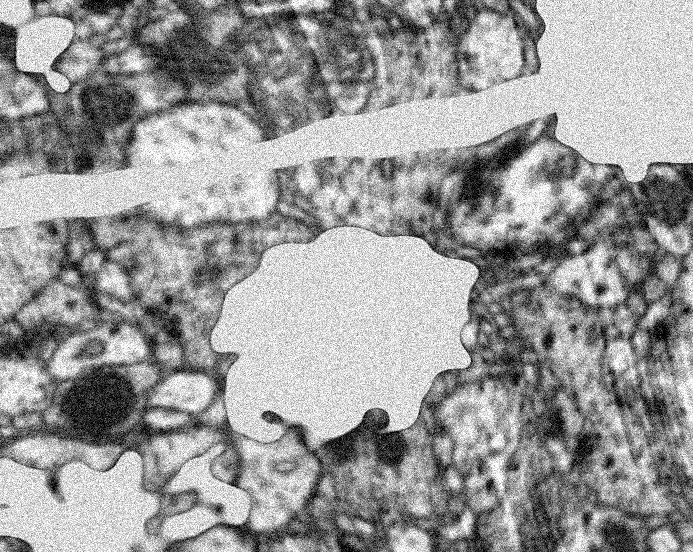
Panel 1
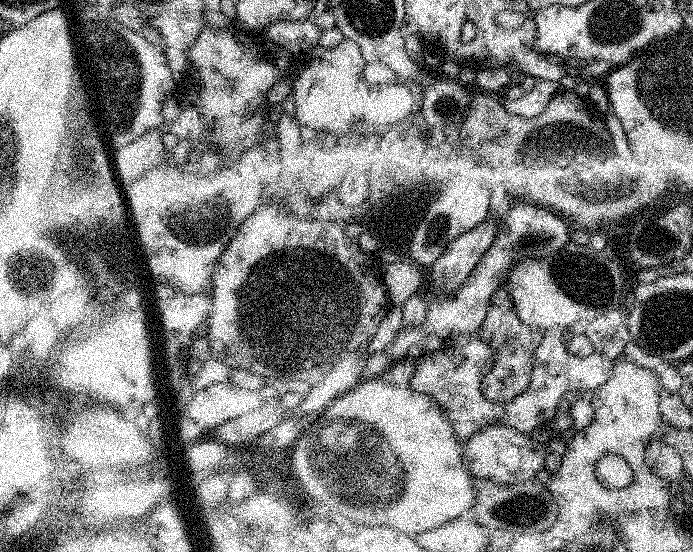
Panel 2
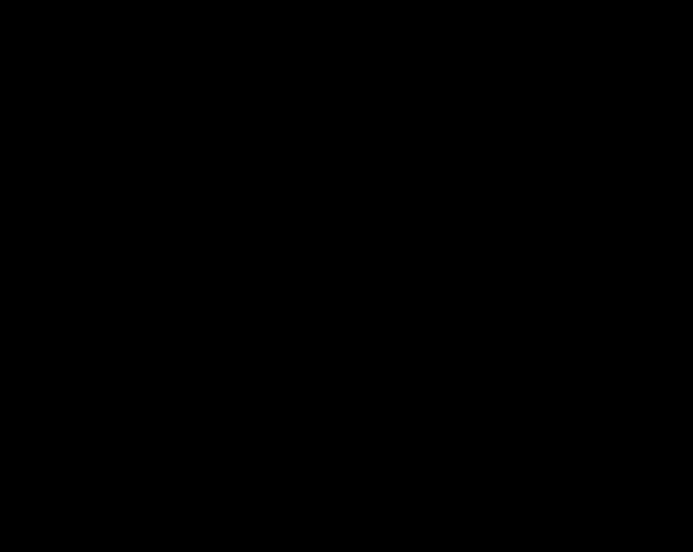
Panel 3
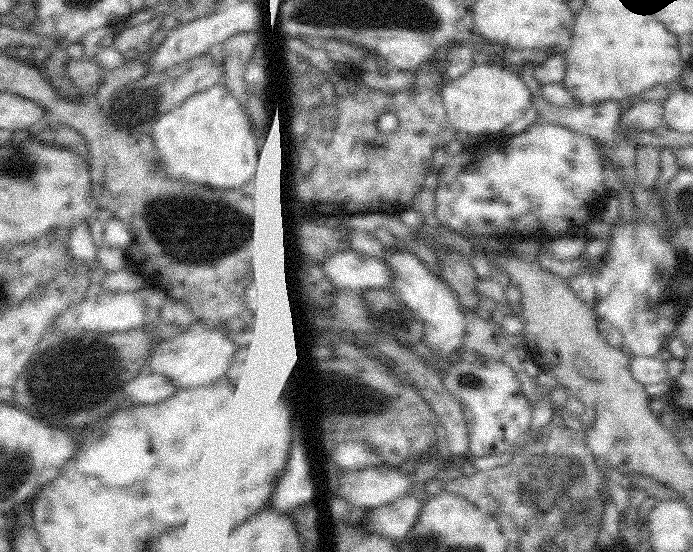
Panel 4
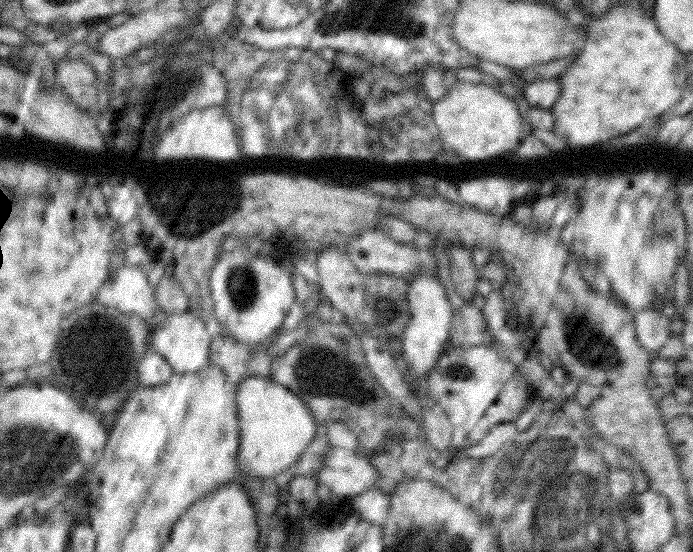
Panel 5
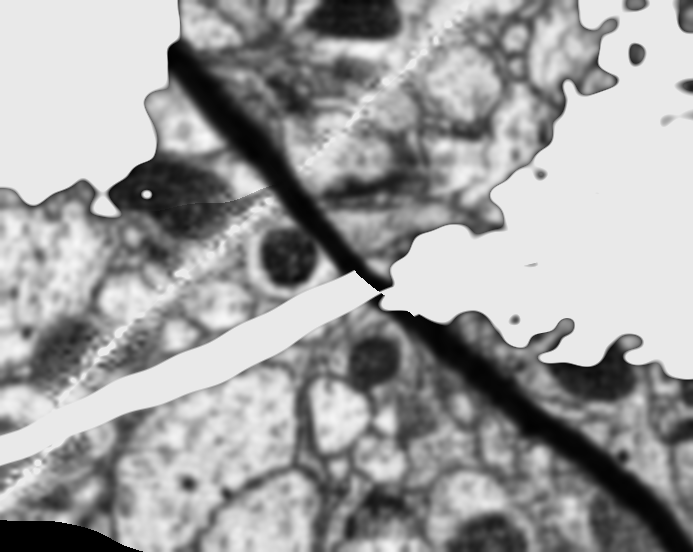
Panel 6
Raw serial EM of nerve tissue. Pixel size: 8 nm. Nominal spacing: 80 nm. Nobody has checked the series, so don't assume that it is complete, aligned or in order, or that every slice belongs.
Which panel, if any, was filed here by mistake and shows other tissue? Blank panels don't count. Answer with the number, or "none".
2

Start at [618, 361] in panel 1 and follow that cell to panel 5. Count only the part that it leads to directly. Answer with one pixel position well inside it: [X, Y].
[653, 331]

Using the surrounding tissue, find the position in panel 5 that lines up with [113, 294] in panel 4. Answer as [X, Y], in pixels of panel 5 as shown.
[123, 270]

